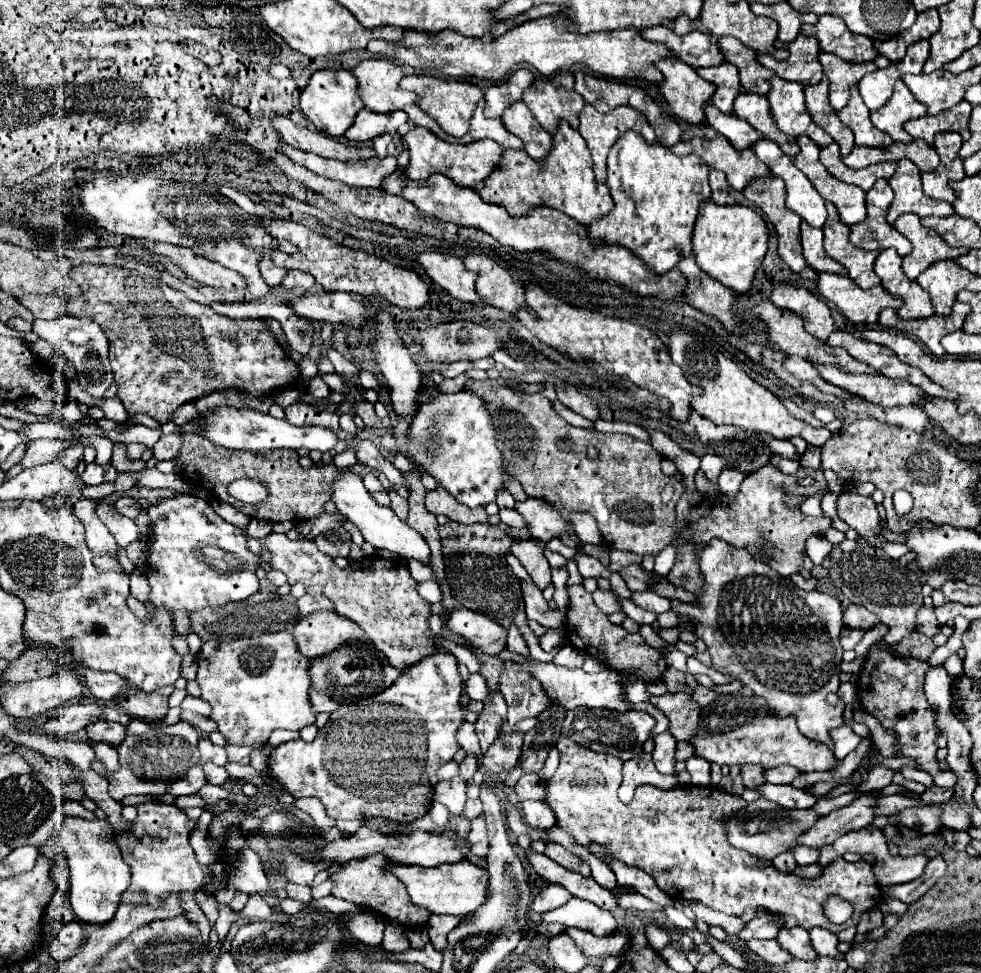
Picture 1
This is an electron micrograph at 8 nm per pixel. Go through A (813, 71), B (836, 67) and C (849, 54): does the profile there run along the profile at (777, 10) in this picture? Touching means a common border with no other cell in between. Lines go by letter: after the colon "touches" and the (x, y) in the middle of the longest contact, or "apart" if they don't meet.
A: touches (793, 39)
B: apart
C: touches (808, 23)

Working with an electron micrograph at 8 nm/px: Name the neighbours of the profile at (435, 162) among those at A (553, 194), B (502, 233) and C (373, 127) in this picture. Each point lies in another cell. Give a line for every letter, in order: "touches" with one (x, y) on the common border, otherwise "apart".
A: touches (493, 169)
B: touches (438, 174)
C: apart

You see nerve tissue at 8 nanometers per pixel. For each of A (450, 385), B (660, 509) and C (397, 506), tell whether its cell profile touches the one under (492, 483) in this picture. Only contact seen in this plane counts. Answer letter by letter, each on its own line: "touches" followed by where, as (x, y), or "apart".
A: touches (450, 392)
B: touches (491, 424)
C: apart

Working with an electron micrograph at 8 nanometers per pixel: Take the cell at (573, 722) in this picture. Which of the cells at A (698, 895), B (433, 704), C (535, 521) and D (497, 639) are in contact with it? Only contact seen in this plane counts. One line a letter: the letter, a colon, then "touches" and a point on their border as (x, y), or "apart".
A: touches (592, 749)
B: apart
C: apart
D: apart

